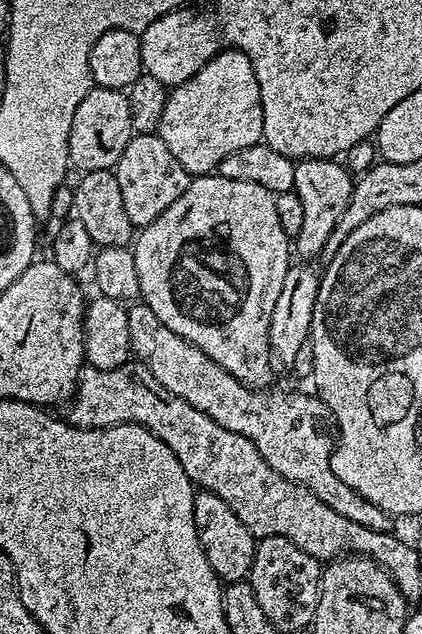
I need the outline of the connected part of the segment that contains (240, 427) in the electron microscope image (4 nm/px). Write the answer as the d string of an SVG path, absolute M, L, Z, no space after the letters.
M132 304L127 314L134 360L153 371L153 379L157 379L165 391L173 391L173 395L197 407L197 411L207 413L209 419L225 427L225 431L245 435L277 475L285 475L285 479L313 491L313 495L317 495L325 507L333 507L337 515L345 515L345 519L353 519L353 523L361 523L361 527L369 527L378 533L386 533L392 528L392 514L381 511L381 507L369 503L365 495L353 491L353 487L341 483L341 479L333 475L333 421L330 416L319 414L328 412L322 397L310 397L307 393L267 393L271 391L241 383L229 375L225 367L213 363L205 351L169 331L148 305Z

